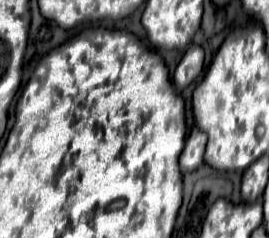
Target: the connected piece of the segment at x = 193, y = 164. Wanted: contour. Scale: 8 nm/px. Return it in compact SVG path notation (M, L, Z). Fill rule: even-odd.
M193 128L193 132L189 134L189 138L185 142L181 158L179 158L181 172L193 172L193 170L197 170L203 164L205 144L207 144L207 134L199 132L197 128Z

